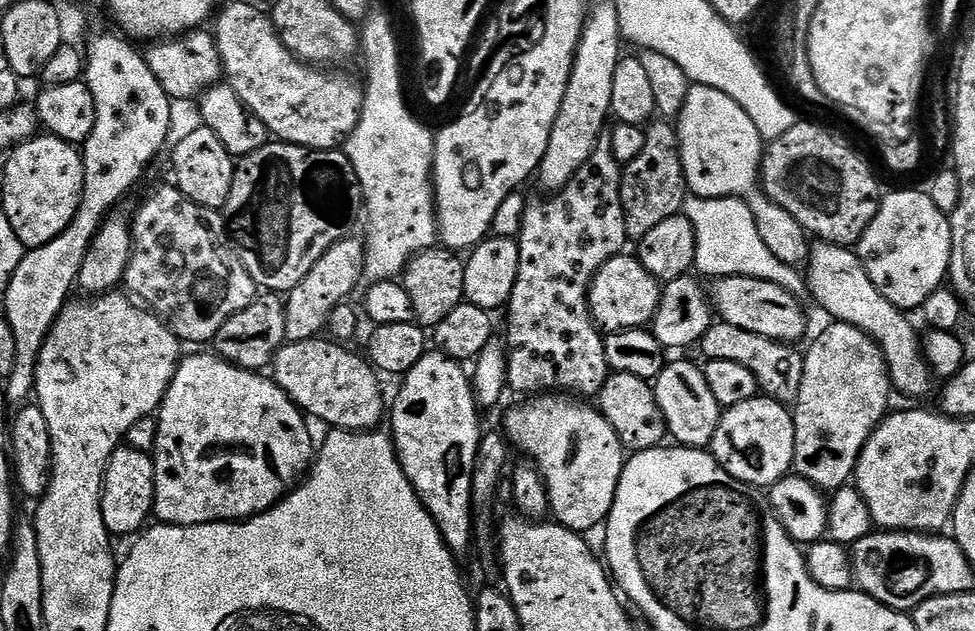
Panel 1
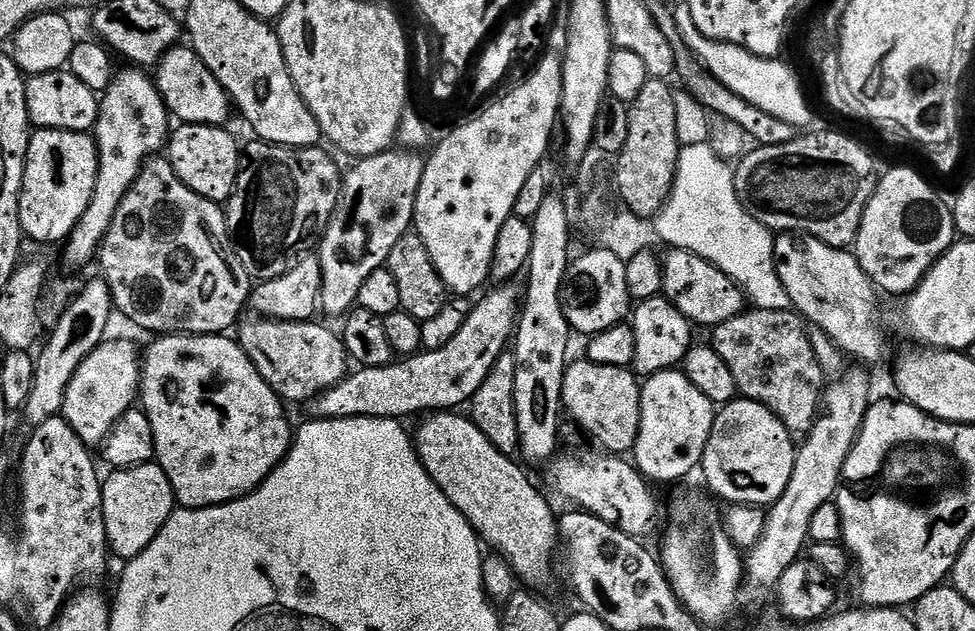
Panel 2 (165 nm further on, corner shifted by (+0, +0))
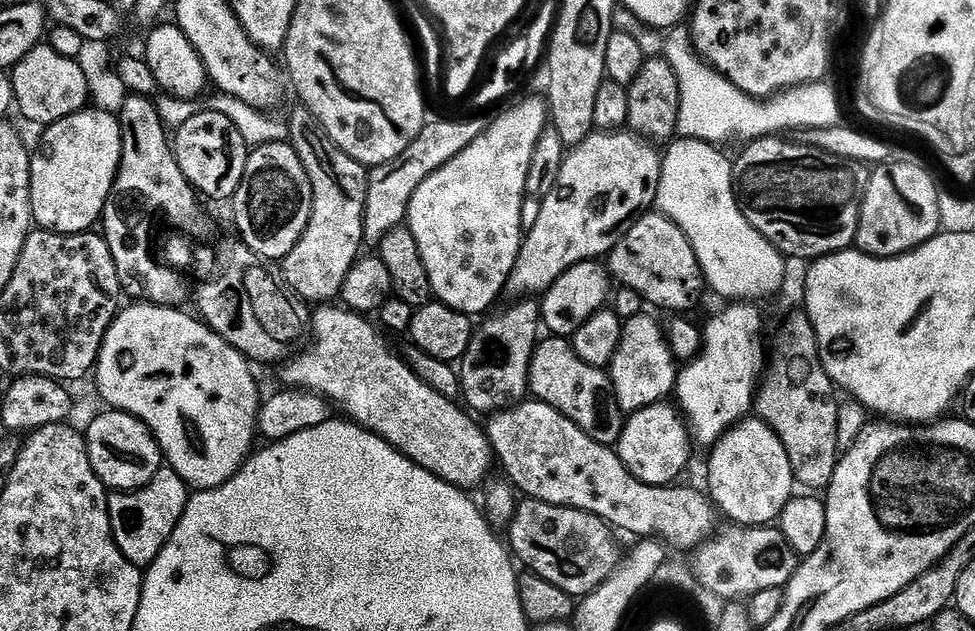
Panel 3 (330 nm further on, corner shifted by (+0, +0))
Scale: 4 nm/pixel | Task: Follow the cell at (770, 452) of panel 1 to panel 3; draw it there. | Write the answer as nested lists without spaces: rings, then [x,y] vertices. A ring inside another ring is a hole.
[[[745,418],[728,429],[715,444],[711,445],[708,456],[708,488],[710,499],[721,513],[724,512],[740,526],[768,526],[779,521],[782,510],[793,499],[794,477],[790,458],[782,442],[770,430],[770,426],[759,418]]]

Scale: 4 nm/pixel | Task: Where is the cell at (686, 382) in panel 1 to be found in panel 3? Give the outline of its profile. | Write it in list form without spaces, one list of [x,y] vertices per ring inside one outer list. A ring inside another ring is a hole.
[[[671,403],[651,404],[642,410],[631,413],[625,419],[620,435],[618,455],[628,467],[630,474],[644,484],[671,485],[684,472],[688,459],[692,456],[693,441],[685,417]]]

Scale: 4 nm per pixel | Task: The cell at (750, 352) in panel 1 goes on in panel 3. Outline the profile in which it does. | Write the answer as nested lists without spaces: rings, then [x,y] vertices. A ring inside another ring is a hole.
[[[799,310],[776,332],[772,340],[772,365],[763,369],[758,380],[758,387],[754,397],[754,412],[759,419],[774,430],[774,434],[782,442],[786,454],[790,458],[792,474],[801,489],[816,490],[812,488],[827,489],[832,481],[836,469],[838,453],[838,410],[840,404],[832,397],[834,385],[832,379],[826,374],[820,357],[820,343],[816,340],[816,327],[810,322],[807,311]]]

